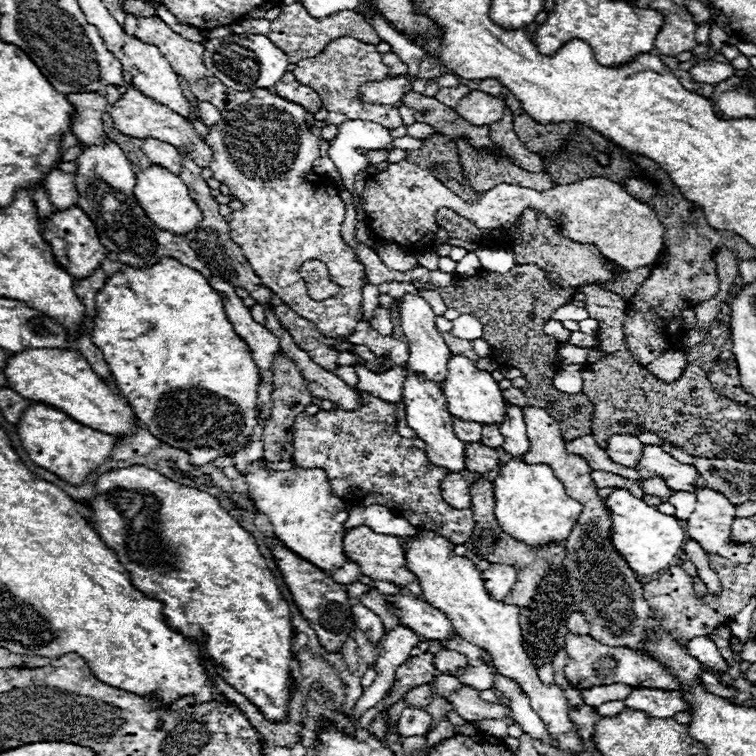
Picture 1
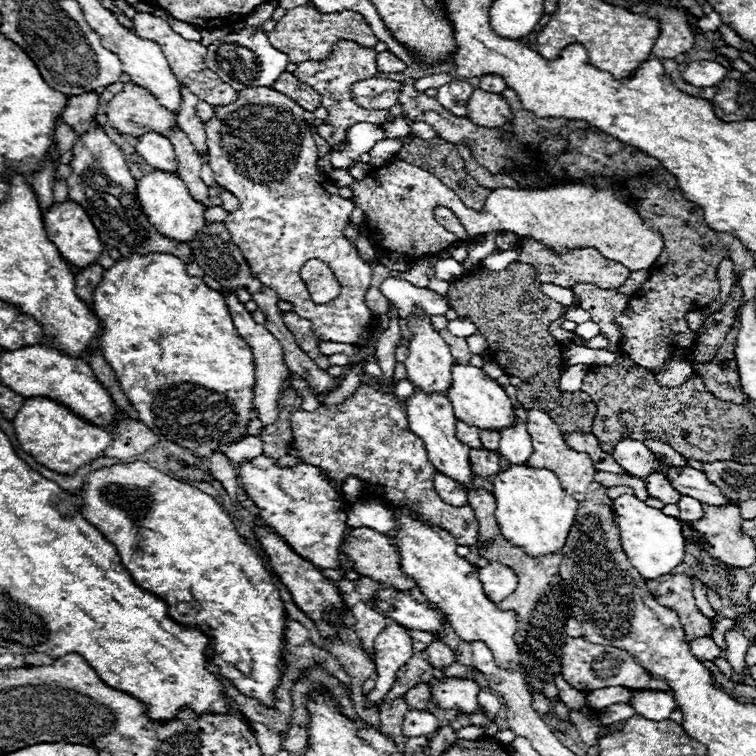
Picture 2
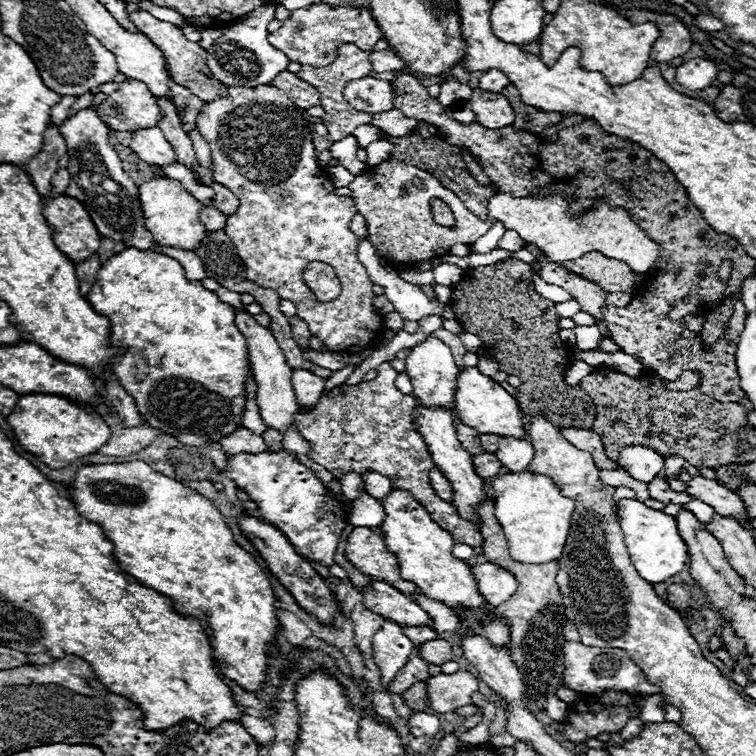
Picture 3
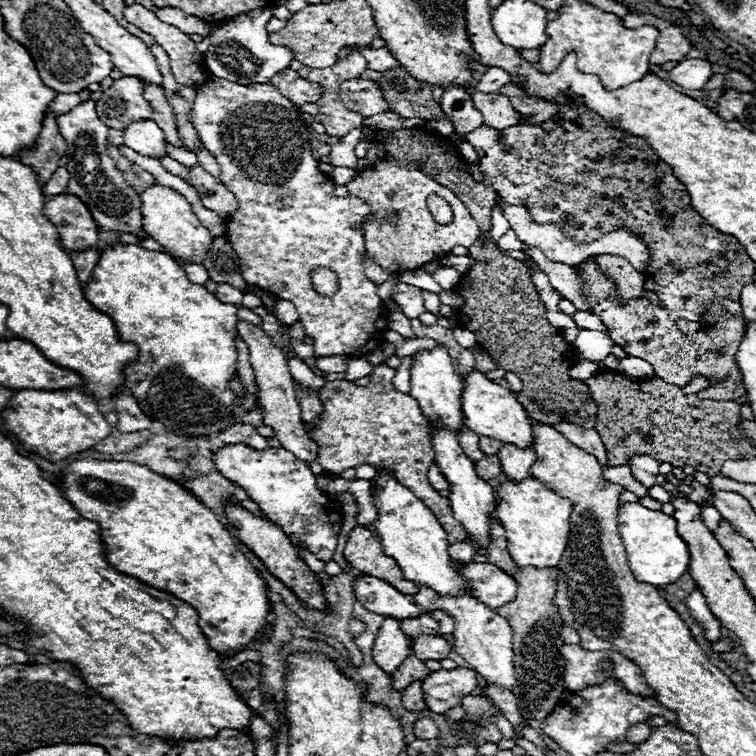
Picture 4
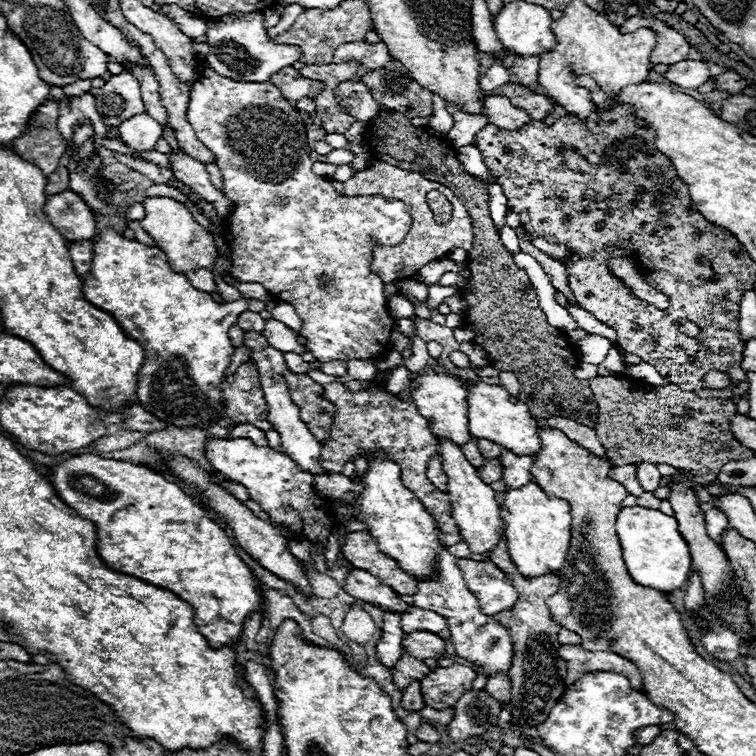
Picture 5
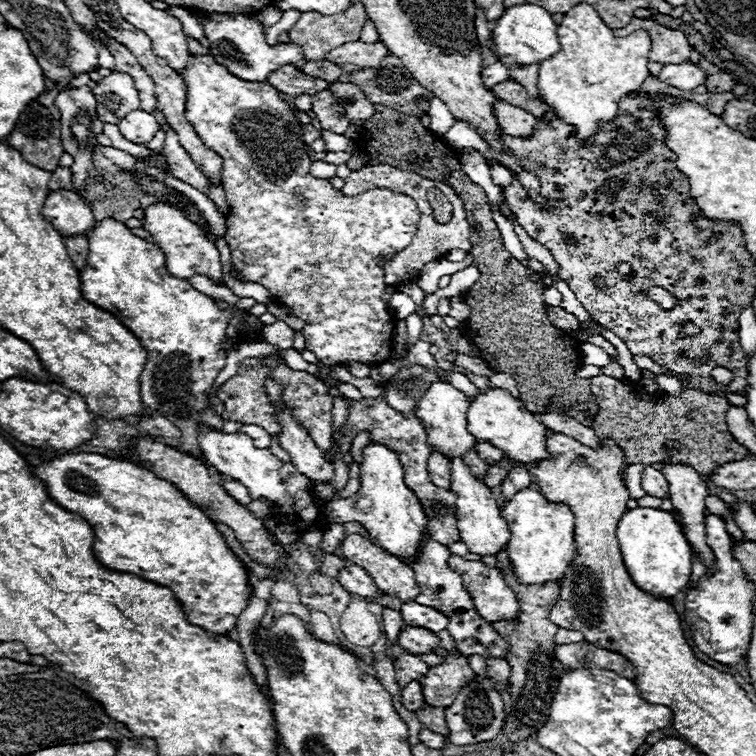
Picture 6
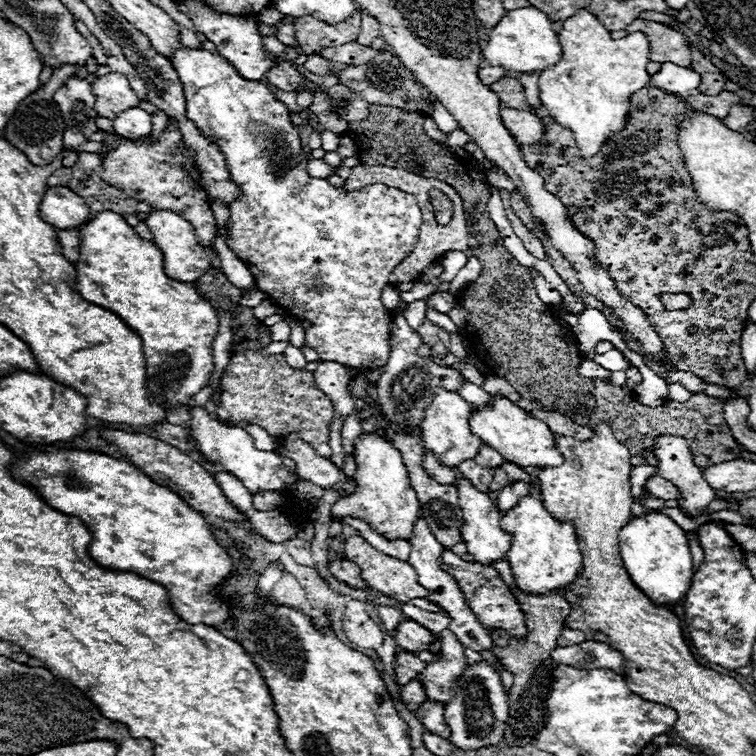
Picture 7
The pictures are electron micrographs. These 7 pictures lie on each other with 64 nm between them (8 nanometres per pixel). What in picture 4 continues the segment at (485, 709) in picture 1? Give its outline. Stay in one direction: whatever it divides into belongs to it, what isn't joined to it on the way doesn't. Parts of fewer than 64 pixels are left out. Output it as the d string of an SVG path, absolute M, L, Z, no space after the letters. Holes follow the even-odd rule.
M468 668L438 670L422 680L426 706L436 714L444 714L450 708L460 706L462 698L470 696L476 686L476 674Z

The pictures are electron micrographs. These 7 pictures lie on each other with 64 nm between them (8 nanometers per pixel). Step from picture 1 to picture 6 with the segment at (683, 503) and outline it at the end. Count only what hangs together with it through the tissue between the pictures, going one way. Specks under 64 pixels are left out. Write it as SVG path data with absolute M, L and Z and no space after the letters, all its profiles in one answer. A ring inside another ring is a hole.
M708 514L704 524L706 524L706 540L716 554L718 570L714 576L702 576L698 588L686 594L684 618L694 628L692 632L694 644L704 654L708 654L712 660L722 664L738 664L748 650L750 636L752 636L754 588L748 584L748 578L742 572L742 566L738 566L738 562L730 552L730 534L726 532L724 518L718 514Z

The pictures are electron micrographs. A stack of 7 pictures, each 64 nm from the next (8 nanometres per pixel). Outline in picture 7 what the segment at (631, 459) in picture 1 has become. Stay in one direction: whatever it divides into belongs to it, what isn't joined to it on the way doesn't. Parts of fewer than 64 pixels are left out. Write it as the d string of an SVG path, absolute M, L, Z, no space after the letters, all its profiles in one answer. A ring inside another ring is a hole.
M652 474L652 476L646 480L644 488L650 492L650 496L662 498L662 500L676 500L676 498L680 496L680 492L676 490L676 486L670 484L668 480L664 480L664 478L658 476L658 474Z

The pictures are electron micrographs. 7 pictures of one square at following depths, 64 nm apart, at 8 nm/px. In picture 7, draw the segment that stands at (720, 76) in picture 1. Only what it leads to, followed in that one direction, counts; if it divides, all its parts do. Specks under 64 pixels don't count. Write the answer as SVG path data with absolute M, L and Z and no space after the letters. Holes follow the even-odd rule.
M664 62L660 72L654 74L652 80L660 90L666 90L666 92L678 94L678 96L686 96L690 90L698 88L702 82L698 72L694 72L692 68L686 68L686 66L672 64L672 62Z

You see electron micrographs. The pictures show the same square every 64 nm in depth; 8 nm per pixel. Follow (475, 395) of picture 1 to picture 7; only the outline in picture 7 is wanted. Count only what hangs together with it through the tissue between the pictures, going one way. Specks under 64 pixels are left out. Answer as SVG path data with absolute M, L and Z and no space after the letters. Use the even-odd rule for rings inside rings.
M492 396L490 406L478 406L470 414L470 430L490 448L498 450L506 462L518 464L518 466L558 466L562 464L560 452L554 448L554 434L552 430L542 422L532 418L526 410L522 410L518 404L510 402L504 396Z

